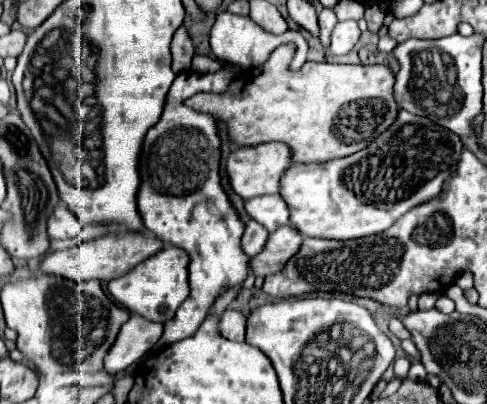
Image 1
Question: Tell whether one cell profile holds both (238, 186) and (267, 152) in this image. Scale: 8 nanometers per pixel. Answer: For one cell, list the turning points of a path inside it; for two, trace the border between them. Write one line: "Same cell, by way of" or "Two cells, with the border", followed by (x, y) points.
Same cell, by way of (238, 185)

